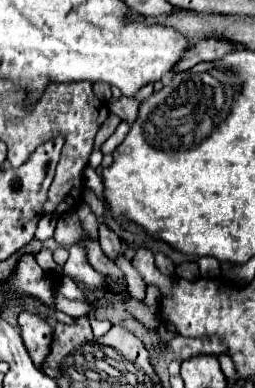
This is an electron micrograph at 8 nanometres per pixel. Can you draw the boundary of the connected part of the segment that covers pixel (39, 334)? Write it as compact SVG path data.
M23 311L19 315L19 329L21 329L23 343L25 343L31 359L33 359L33 363L41 369L45 357L51 351L51 343L53 343L51 325L45 319L41 319L39 315Z

